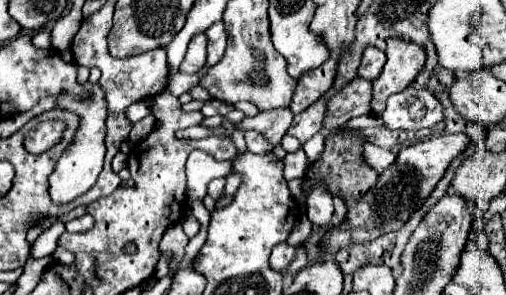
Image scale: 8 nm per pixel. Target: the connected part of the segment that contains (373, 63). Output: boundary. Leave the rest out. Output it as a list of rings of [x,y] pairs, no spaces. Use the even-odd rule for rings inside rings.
[[[371,46],[363,52],[361,66],[359,66],[359,76],[365,78],[365,80],[375,80],[381,74],[383,64],[385,64],[385,54]]]

